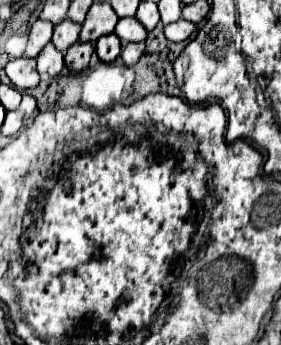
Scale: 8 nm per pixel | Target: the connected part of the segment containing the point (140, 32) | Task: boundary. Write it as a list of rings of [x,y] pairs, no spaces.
[[[132,17],[132,19],[120,19],[114,33],[120,37],[122,45],[146,41],[146,35],[148,35],[148,31],[144,29],[144,25],[138,23],[134,17]]]

